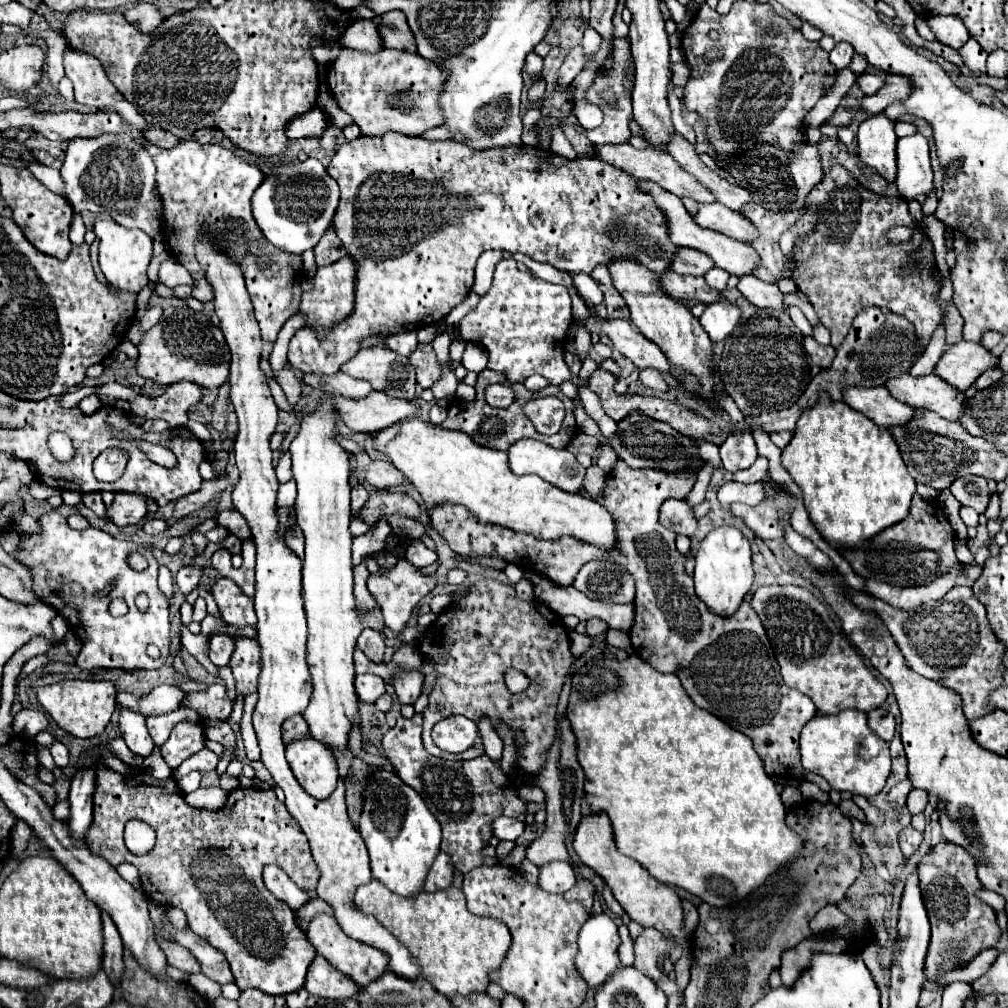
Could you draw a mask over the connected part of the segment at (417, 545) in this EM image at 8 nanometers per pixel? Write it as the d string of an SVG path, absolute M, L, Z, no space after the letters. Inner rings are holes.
M412 540L410 548L406 550L406 560L416 568L426 568L438 560L438 554L434 550L428 550L420 540Z

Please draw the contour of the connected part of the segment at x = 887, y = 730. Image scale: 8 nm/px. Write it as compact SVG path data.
M884 708L872 710L872 712L868 714L868 724L870 724L870 730L876 732L882 740L886 740L886 742L892 740L896 722L894 722L894 716L892 716L888 710L884 710Z

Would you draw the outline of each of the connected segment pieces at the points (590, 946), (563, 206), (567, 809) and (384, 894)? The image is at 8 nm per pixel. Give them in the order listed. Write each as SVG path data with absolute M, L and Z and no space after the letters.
M592 914L578 936L576 968L590 988L598 988L620 966L618 926L606 914Z
M386 132L382 136L360 136L358 140L340 146L328 172L342 192L334 216L334 230L342 240L346 254L356 264L354 312L334 324L324 338L316 338L314 328L304 326L306 316L296 312L282 326L278 340L274 342L270 354L274 374L286 366L286 352L288 364L306 374L334 374L344 362L356 356L360 340L368 336L386 338L446 318L450 310L468 296L474 282L474 266L482 250L498 248L510 254L522 252L532 260L552 264L568 274L590 274L598 264L608 264L616 258L628 258L656 274L664 274L670 270L674 252L680 248L668 236L664 212L638 182L612 164L594 158L566 160L558 154L528 146L474 152L466 144L454 140L430 142Z
M566 718L558 722L558 738L546 756L546 764L544 764L542 772L534 778L528 778L528 782L532 782L534 786L540 786L544 790L548 818L546 818L546 830L542 832L542 836L528 844L526 858L532 864L536 864L538 868L548 862L554 862L554 860L570 860L568 850L566 850L566 836L574 834L582 820L580 804L582 804L582 796L584 796L584 772L576 760L576 738L574 738L572 728Z
M372 880L370 884L358 888L354 902L364 914L374 916L408 948L412 958L418 960L426 980L446 998L456 994L468 996L474 992L486 992L490 972L502 964L510 948L508 928L498 920L470 914L464 892L454 886L434 894L420 892L418 896L402 898L390 892L382 882Z

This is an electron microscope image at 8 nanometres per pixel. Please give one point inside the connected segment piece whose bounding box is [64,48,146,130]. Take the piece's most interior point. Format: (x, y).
(91, 85)

